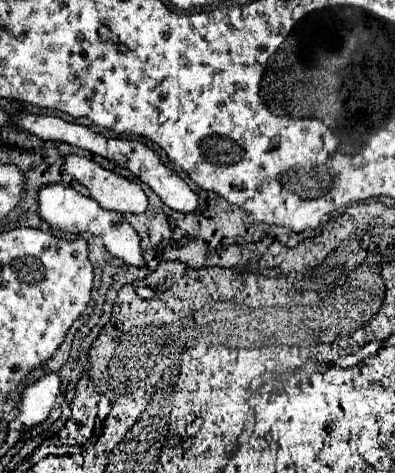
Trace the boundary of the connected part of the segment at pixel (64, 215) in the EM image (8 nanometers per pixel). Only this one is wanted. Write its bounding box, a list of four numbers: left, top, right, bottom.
[39,185,145,267]

